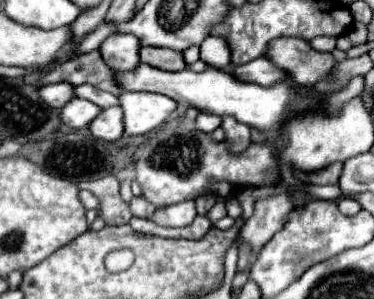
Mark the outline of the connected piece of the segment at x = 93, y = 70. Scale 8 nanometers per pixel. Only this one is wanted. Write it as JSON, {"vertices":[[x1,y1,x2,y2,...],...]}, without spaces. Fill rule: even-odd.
{"vertices":[[95,52,93,61,86,61,86,53,75,55,65,63,59,63,55,69,51,69,43,79,41,85,47,83,57,83,57,81,67,81,71,85,83,85,89,83,97,89,109,91,113,95,121,95,123,91,115,85,117,77,113,75,113,71,103,61,102,57]]}

